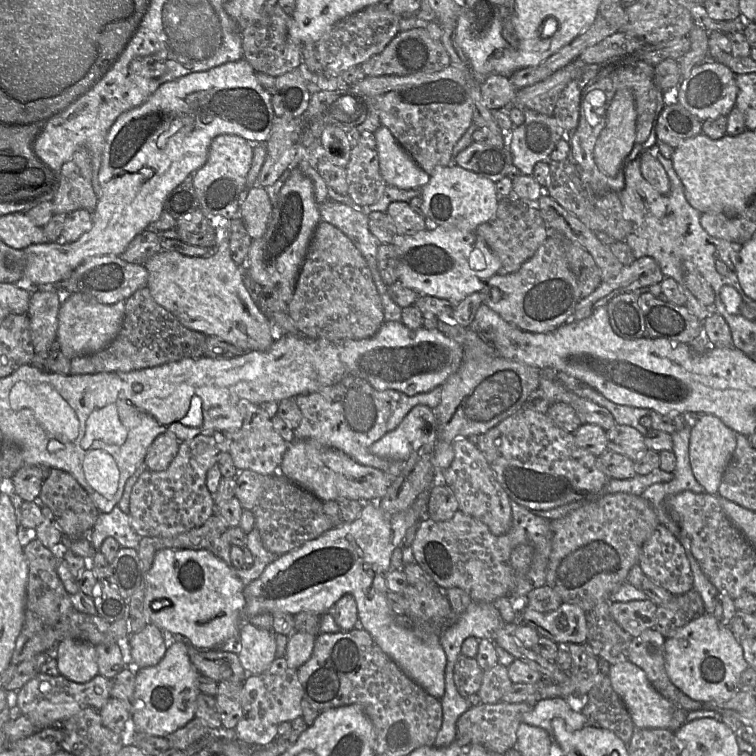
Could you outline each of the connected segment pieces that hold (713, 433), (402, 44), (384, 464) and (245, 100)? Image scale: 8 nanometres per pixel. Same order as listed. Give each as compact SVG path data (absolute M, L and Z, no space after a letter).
M700 415L698 419L691 422L690 464L696 480L703 486L706 493L718 495L718 488L724 471L736 448L735 434L720 419L713 415Z
M414 28L399 32L379 54L360 65L369 76L407 76L419 73L433 73L451 65L451 59L440 40L431 38L425 28Z
M347 376L334 385L294 397L302 412L300 424L293 429L294 440L313 439L341 450L363 465L382 470L391 484L401 472L404 461L376 456L371 452L371 446L395 429L414 406L425 405L433 410L440 402L441 390L442 385L408 396L392 389L380 391L363 379Z
M244 58L165 82L144 103L120 115L109 129L102 152L100 193L92 228L74 242L60 240L25 248L24 277L15 284L27 290L32 286L61 288L60 284L88 258L121 255L139 233L160 217L169 194L205 164L215 137L235 135L253 145L265 144L274 120L271 95L258 83L256 72Z

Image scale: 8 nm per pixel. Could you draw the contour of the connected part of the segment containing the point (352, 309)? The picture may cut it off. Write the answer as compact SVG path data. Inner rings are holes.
M321 221L315 228L287 313L300 335L331 341L370 338L386 321L366 260L350 239L332 224Z

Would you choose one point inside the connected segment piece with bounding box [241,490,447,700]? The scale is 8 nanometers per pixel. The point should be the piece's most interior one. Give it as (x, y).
(353, 558)

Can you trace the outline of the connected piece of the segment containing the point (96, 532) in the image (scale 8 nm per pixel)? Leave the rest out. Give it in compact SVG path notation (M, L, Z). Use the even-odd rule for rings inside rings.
M115 506L109 513L100 512L92 529L85 536L99 551L107 537L113 537L121 547L137 549L141 536L131 526L130 516Z

